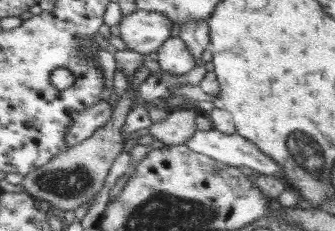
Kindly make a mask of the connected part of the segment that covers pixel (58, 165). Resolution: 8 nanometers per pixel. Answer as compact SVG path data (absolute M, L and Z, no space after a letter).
M113 50L118 71L124 73L126 81L126 90L124 94L118 98L116 107L108 123L96 129L96 131L85 139L82 143L70 146L64 154L56 155L50 162L36 170L32 170L28 175L24 176L22 185L17 190L21 190L30 194L34 199L47 201L58 209L65 211L75 211L77 207L84 203L92 203L97 193L102 189L108 170L113 162L121 155L124 147L122 137L122 127L126 121L128 111L132 109L132 105L143 105L144 100L139 94L139 89L132 80L136 71L144 67L144 58L142 54L130 50Z

